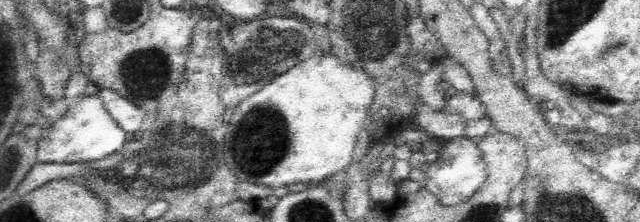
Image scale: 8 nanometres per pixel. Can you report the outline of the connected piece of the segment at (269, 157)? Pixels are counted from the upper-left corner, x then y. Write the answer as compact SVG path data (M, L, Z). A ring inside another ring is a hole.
M320 53L316 56L310 56L306 60L300 62L296 66L289 68L286 72L275 76L270 84L263 86L258 92L254 92L252 96L248 96L238 104L232 115L232 122L227 122L225 138L224 138L224 158L225 164L232 170L232 173L241 182L254 182L254 184L264 184L264 186L272 186L272 188L280 188L280 186L290 186L290 184L309 184L309 186L321 185L322 182L331 175L345 169L352 162L353 151L358 142L358 135L363 126L364 119L369 113L369 106L372 104L374 96L374 81L368 73L362 69L356 69L350 65L344 64L338 57L330 53Z

